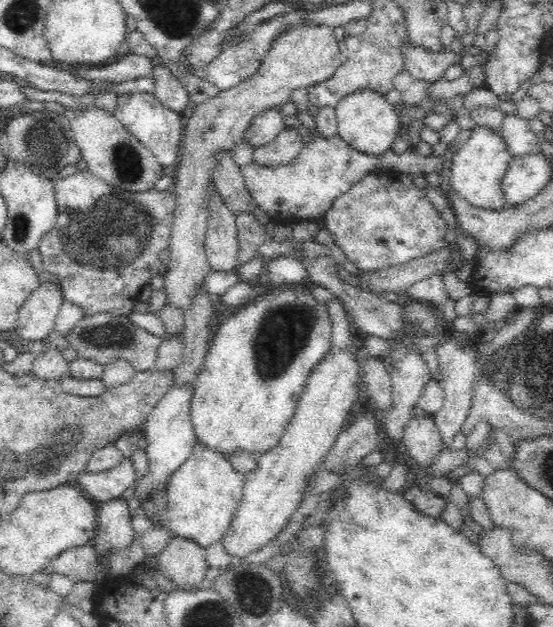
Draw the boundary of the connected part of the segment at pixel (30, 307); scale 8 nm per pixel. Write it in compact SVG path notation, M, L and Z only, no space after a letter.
M37 279L37 287L19 307L16 331L21 339L45 341L50 332L54 331L64 301L59 284Z

